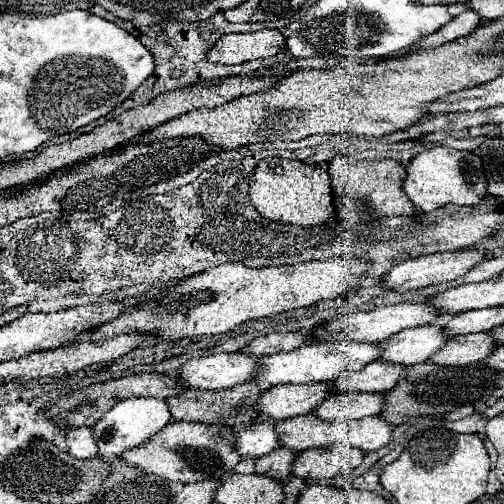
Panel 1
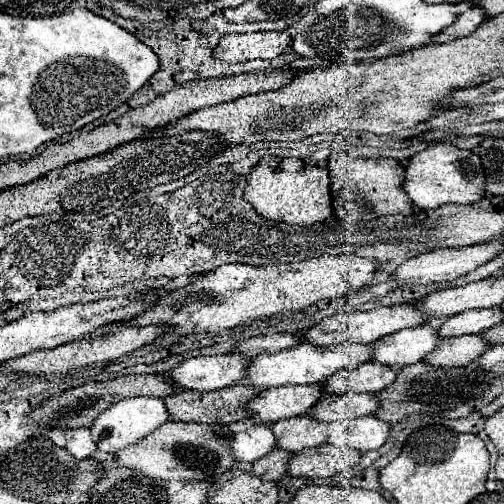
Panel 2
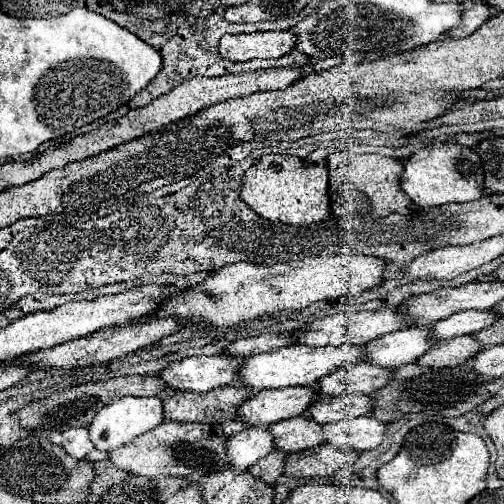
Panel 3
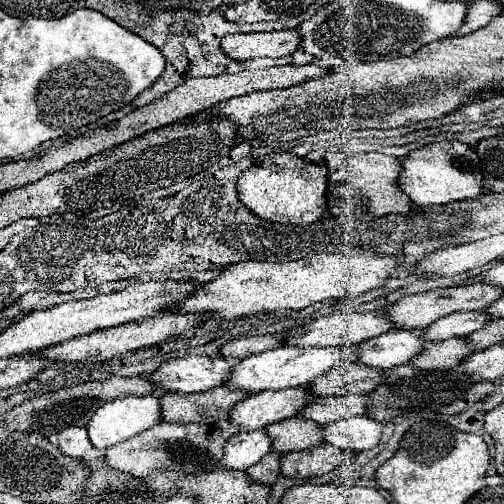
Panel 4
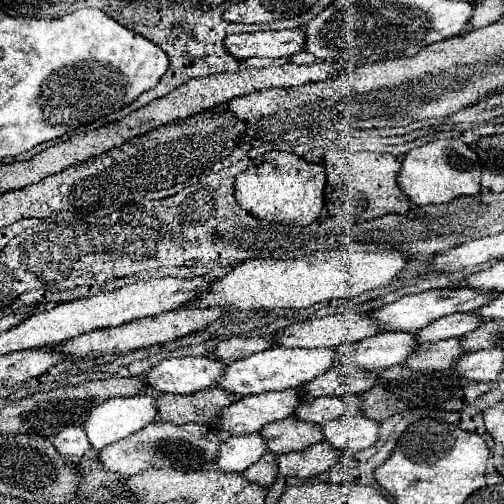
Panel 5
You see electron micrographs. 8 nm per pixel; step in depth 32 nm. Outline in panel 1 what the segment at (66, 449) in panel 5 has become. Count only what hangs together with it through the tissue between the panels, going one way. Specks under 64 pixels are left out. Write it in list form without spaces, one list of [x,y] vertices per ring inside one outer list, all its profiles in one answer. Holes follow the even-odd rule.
[[[84,426],[68,430],[66,444],[68,444],[68,452],[74,458],[94,458],[98,452],[96,442],[92,440],[92,430],[84,428]]]

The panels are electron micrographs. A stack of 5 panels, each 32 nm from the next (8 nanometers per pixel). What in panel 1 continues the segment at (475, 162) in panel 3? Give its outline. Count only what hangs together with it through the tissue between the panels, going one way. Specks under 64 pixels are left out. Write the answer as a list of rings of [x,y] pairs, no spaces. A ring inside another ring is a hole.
[[[436,146],[414,156],[406,168],[404,192],[424,212],[436,210],[446,204],[474,206],[486,196],[486,176],[482,162],[476,154],[468,150],[454,150],[450,146]]]

